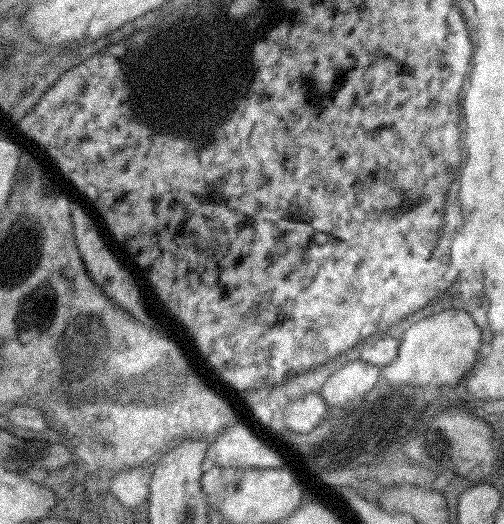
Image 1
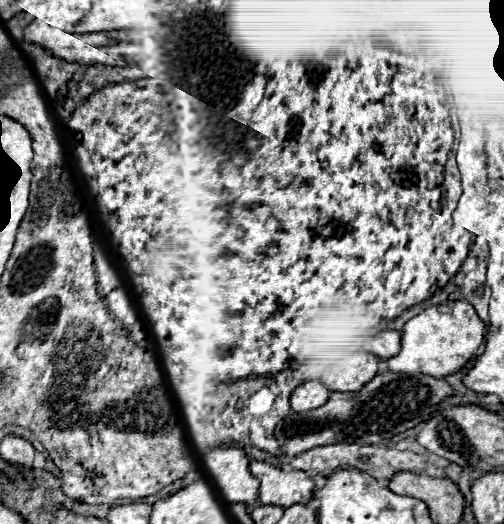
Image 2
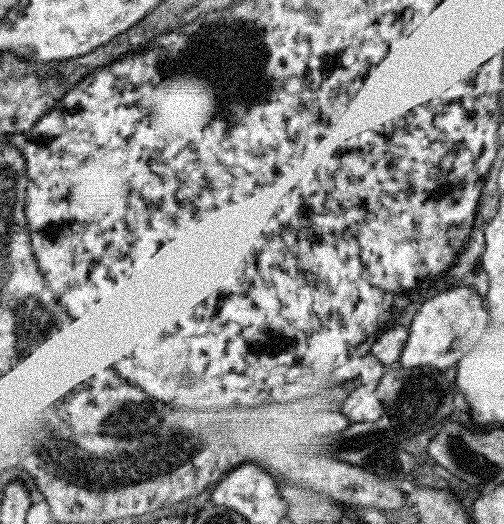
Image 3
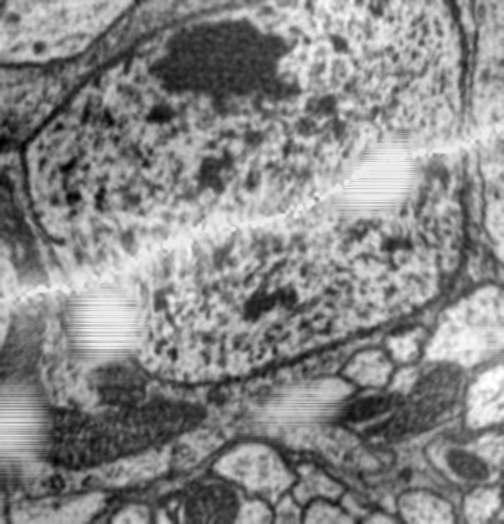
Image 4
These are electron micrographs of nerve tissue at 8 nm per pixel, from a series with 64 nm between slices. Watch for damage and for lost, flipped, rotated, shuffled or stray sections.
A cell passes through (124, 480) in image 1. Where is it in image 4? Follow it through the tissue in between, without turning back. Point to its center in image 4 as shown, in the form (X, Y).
(130, 523)

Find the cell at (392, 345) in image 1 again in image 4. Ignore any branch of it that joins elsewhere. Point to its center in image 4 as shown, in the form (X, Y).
(404, 347)

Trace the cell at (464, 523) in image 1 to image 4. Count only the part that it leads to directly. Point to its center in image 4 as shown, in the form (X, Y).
(481, 504)

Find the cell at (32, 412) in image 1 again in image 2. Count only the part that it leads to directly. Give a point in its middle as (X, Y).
(12, 449)

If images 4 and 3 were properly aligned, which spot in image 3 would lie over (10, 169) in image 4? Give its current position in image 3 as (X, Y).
(11, 162)

